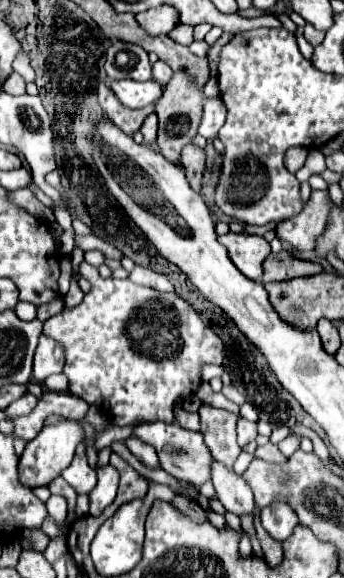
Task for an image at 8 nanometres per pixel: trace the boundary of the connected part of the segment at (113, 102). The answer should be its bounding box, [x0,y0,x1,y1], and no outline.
[99,82,155,136]

